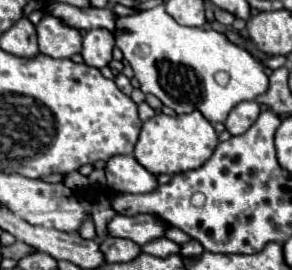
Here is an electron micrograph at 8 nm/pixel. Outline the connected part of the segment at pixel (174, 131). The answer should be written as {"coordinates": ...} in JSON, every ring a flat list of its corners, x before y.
{"coordinates":[[199,112,181,116,155,114,147,122,143,122,139,140,135,144,135,158,151,174,179,174,203,166,211,158,217,142,217,132]]}

